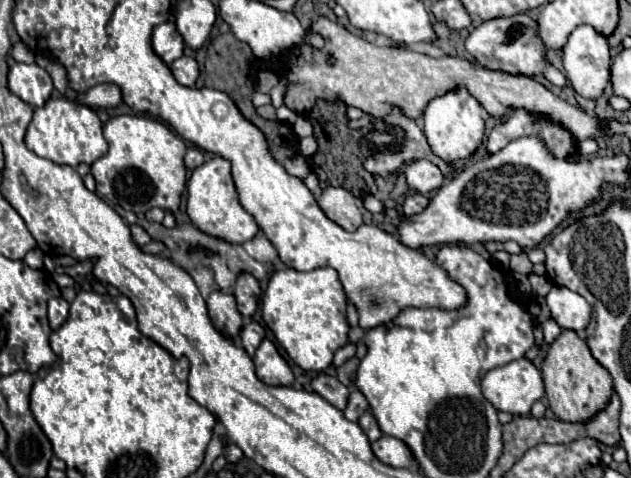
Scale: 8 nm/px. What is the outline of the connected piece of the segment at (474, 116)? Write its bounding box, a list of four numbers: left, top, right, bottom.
[424,87,484,161]

